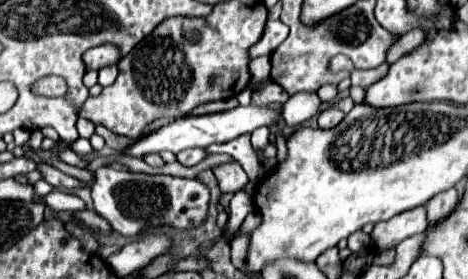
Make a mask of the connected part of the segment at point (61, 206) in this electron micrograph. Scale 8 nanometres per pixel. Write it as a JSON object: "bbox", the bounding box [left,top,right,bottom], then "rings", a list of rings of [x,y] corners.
{"bbox":[42,189,86,213],"rings":[[[56,189],[52,193],[48,193],[46,197],[42,197],[42,203],[46,207],[50,207],[52,211],[70,211],[70,213],[74,213],[74,211],[86,209],[86,203],[80,197],[70,195],[70,193],[62,193],[62,191],[56,191]]]}

